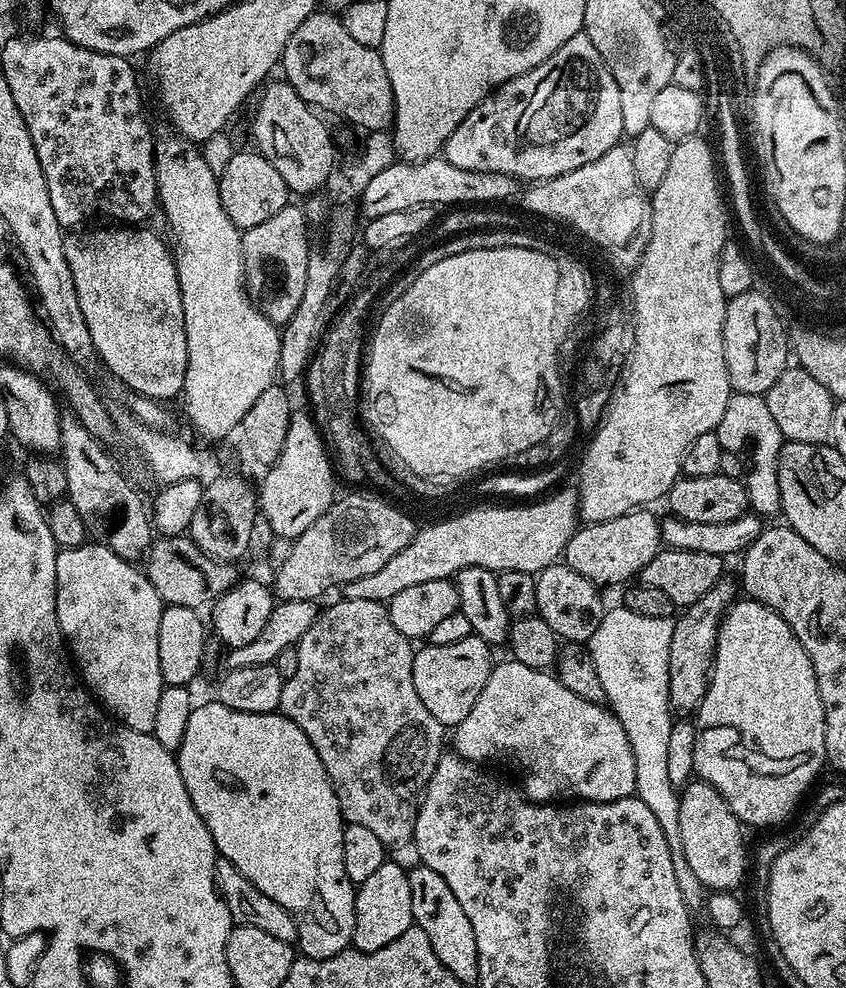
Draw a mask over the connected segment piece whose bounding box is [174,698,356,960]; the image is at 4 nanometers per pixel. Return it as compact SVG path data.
M212 698L212 701L210 701L209 704L197 703L195 707L193 707L192 713L189 716L189 722L186 723L186 732L182 737L181 746L174 752L174 755L178 762L178 770L182 774L182 782L186 782L186 790L190 794L190 802L194 802L194 810L198 810L198 818L202 818L202 822L206 822L206 830L210 830L210 838L214 838L214 846L216 847L217 853L219 853L223 859L234 862L234 866L238 866L240 873L246 878L250 878L250 882L254 882L254 886L261 894L263 894L263 896L266 898L274 898L274 902L278 902L282 906L282 910L286 910L292 915L294 922L296 923L296 939L298 941L299 951L309 960L334 958L334 954L345 951L352 942L352 935L354 934L354 918L356 917L356 888L350 882L350 878L346 878L346 865L342 862L342 834L344 833L346 821L340 812L338 798L334 794L334 786L330 782L330 778L322 766L322 758L318 758L314 746L310 746L310 738L306 738L306 734L302 734L300 727L290 718L286 718L283 712L279 710L267 712L266 714L246 714L246 710L230 710L230 706L221 704L219 699Z

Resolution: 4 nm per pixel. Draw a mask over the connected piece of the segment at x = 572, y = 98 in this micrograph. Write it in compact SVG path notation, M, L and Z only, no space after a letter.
M581 34L570 38L570 42L566 42L561 48L554 50L554 54L550 54L550 58L546 58L546 62L534 66L534 70L530 70L513 80L507 80L500 87L494 88L488 97L481 100L478 106L474 106L474 110L470 110L470 114L466 114L466 118L462 118L458 130L454 130L454 134L450 134L450 138L444 143L442 156L443 159L450 162L450 166L458 166L458 170L510 174L515 180L521 182L539 182L558 178L562 174L578 170L578 166L586 166L586 162L594 162L598 158L602 158L602 154L606 154L606 150L610 150L615 144L621 143L623 136L622 105L618 98L618 82L614 82L614 74L610 74L606 62L602 62L598 50L594 50L594 42L590 42L588 36Z

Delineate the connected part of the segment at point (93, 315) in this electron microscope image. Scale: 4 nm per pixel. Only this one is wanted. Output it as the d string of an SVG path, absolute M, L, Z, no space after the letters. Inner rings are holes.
M108 226L112 228L96 228L93 232L84 232L88 230L72 230L65 235L64 245L66 246L66 262L70 262L70 274L74 274L74 290L78 290L78 306L82 306L82 314L86 317L86 326L90 326L90 338L94 338L94 346L96 347L96 355L104 364L125 384L126 387L132 388L133 393L150 396L157 402L168 402L171 396L179 397L184 390L184 379L186 378L186 330L184 329L184 311L182 310L182 294L180 293L180 283L178 282L178 274L176 273L176 261L174 259L174 252L171 247L160 236L155 236L150 229L144 228L148 226Z

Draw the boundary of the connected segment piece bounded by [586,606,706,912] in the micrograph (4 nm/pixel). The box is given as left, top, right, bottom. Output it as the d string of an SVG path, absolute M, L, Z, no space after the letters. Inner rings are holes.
M623 606L609 607L604 613L602 622L598 622L598 630L586 642L590 654L594 658L594 666L598 666L598 679L602 681L602 690L606 690L606 704L612 713L622 722L622 730L626 730L626 738L630 742L630 750L634 750L634 778L636 791L634 793L646 807L653 811L658 820L667 845L671 852L674 874L678 888L682 893L683 902L689 911L703 909L706 904L706 890L694 870L691 869L683 849L681 826L679 825L680 792L677 785L670 782L666 758L670 743L670 730L674 723L674 709L668 697L670 682L670 638L674 634L674 623L669 618L646 618L646 614L634 614L634 610Z

